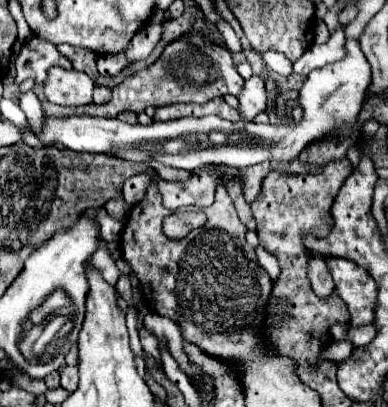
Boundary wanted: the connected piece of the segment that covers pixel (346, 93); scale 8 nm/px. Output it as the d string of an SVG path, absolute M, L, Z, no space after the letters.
M352 39L346 41L346 57L338 63L314 69L300 89L300 105L304 109L302 123L278 123L258 125L244 121L226 121L216 115L208 117L180 117L170 121L156 121L150 125L130 125L120 119L98 117L66 117L44 119L40 141L46 145L62 143L72 151L88 153L114 153L116 157L132 163L156 161L162 165L194 171L210 163L224 163L230 167L248 167L262 161L290 161L304 145L322 135L350 135L356 123L360 105L370 85L370 63L360 51L360 45Z

